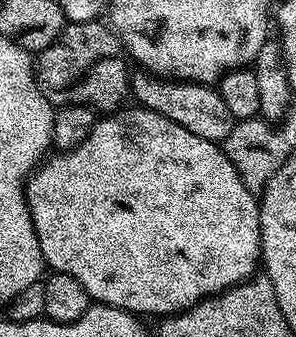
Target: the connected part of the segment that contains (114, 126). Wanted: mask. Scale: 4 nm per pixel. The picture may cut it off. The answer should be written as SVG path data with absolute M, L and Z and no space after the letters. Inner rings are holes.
M122 109L120 113L113 112L102 117L95 124L91 136L87 136L87 140L80 142L75 149L68 153L54 153L48 160L42 161L29 175L29 181L25 184L25 199L29 202L35 236L39 236L41 255L50 271L75 276L75 280L87 288L90 299L102 306L114 306L138 316L172 316L189 310L204 298L221 294L254 277L261 256L261 208L258 195L243 184L239 172L235 172L235 164L227 160L224 149L218 143L203 140L203 136L195 136L195 132L187 132L187 128L175 124L175 120L167 120L167 116L158 110L136 109Z

